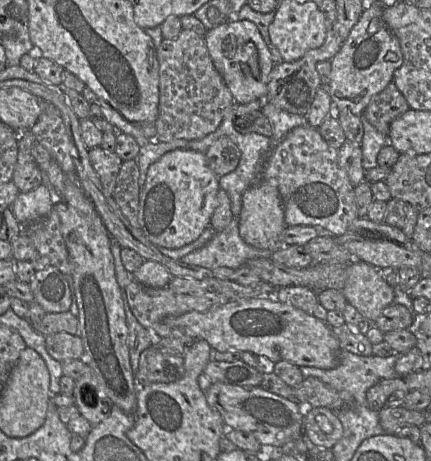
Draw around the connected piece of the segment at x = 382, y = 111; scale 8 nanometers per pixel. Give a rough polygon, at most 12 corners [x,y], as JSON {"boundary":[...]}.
{"boundary":[[391,82],[362,115],[384,136],[410,106]]}

